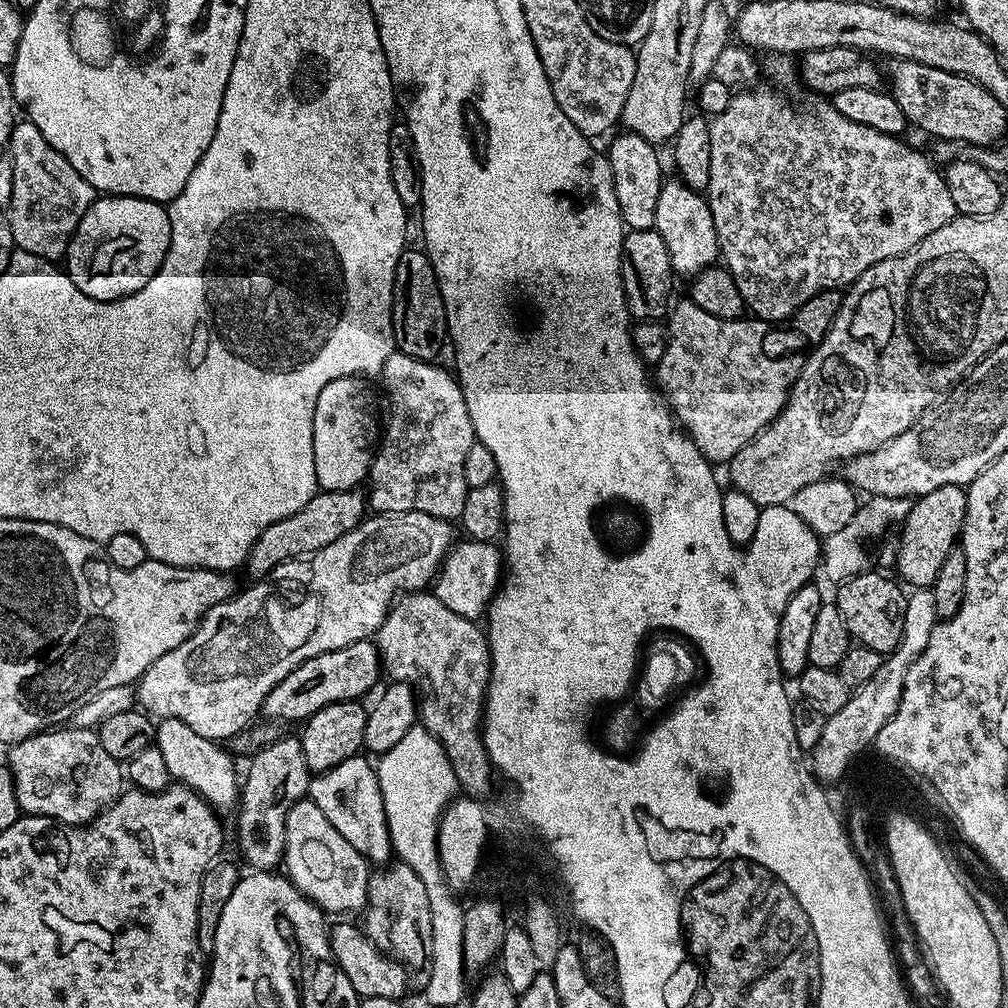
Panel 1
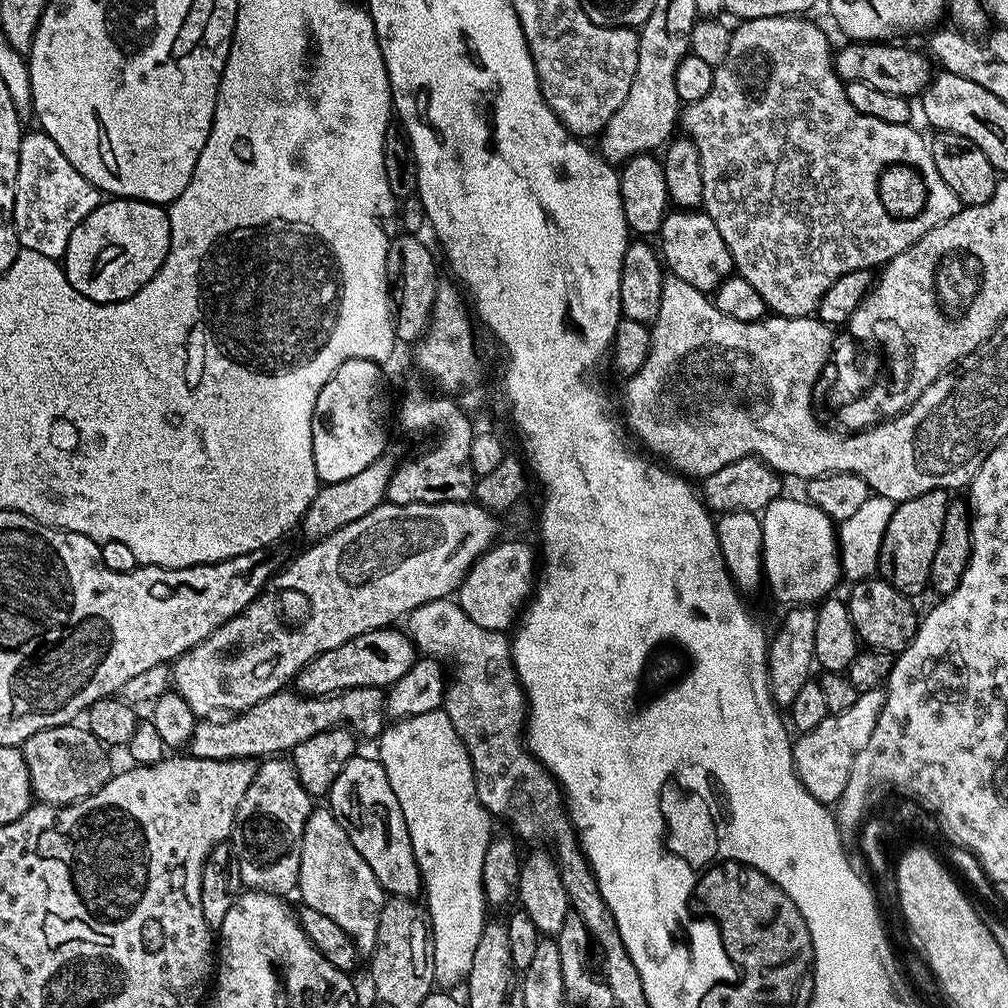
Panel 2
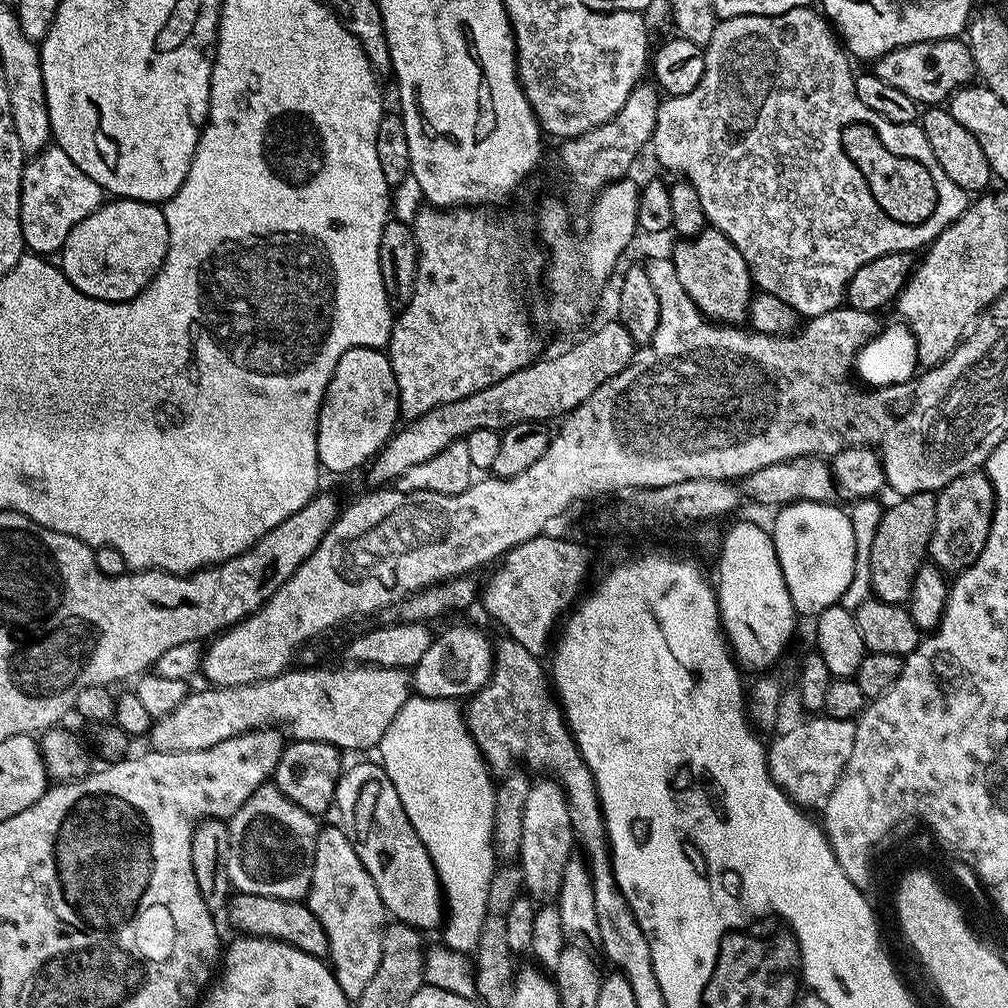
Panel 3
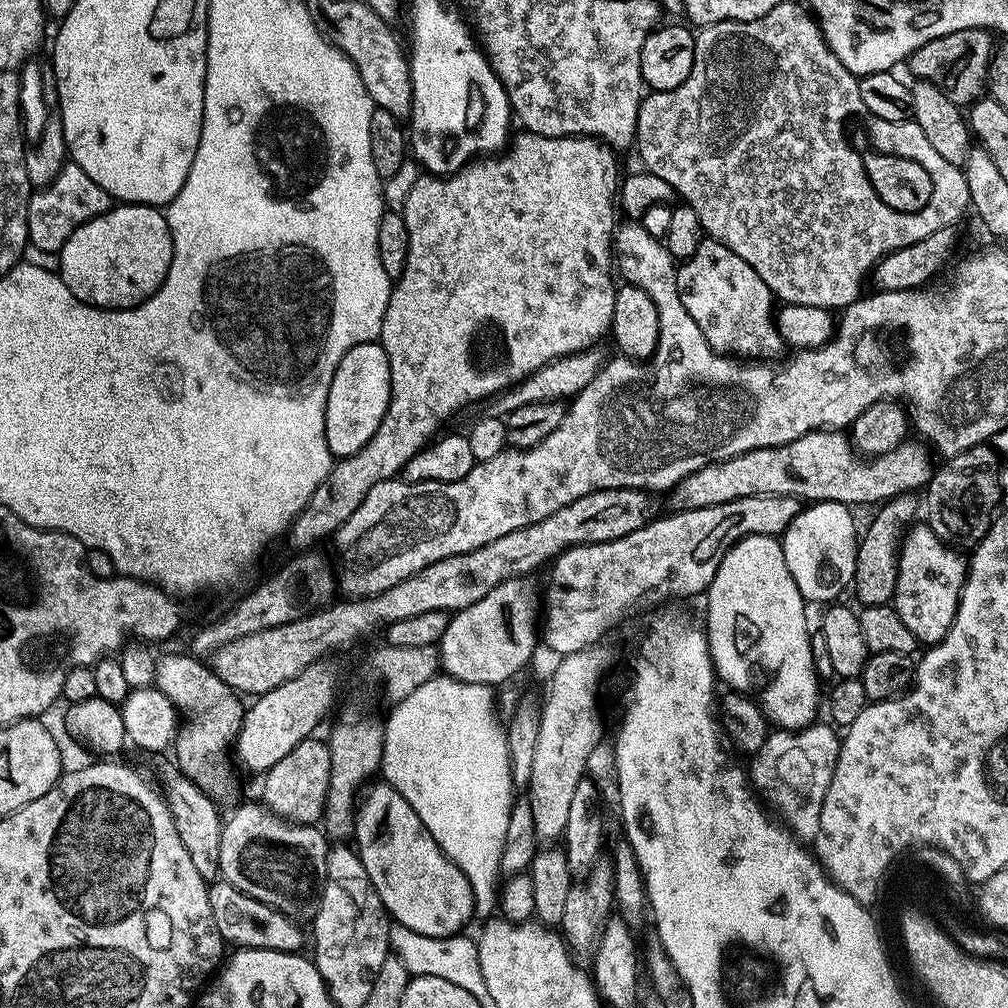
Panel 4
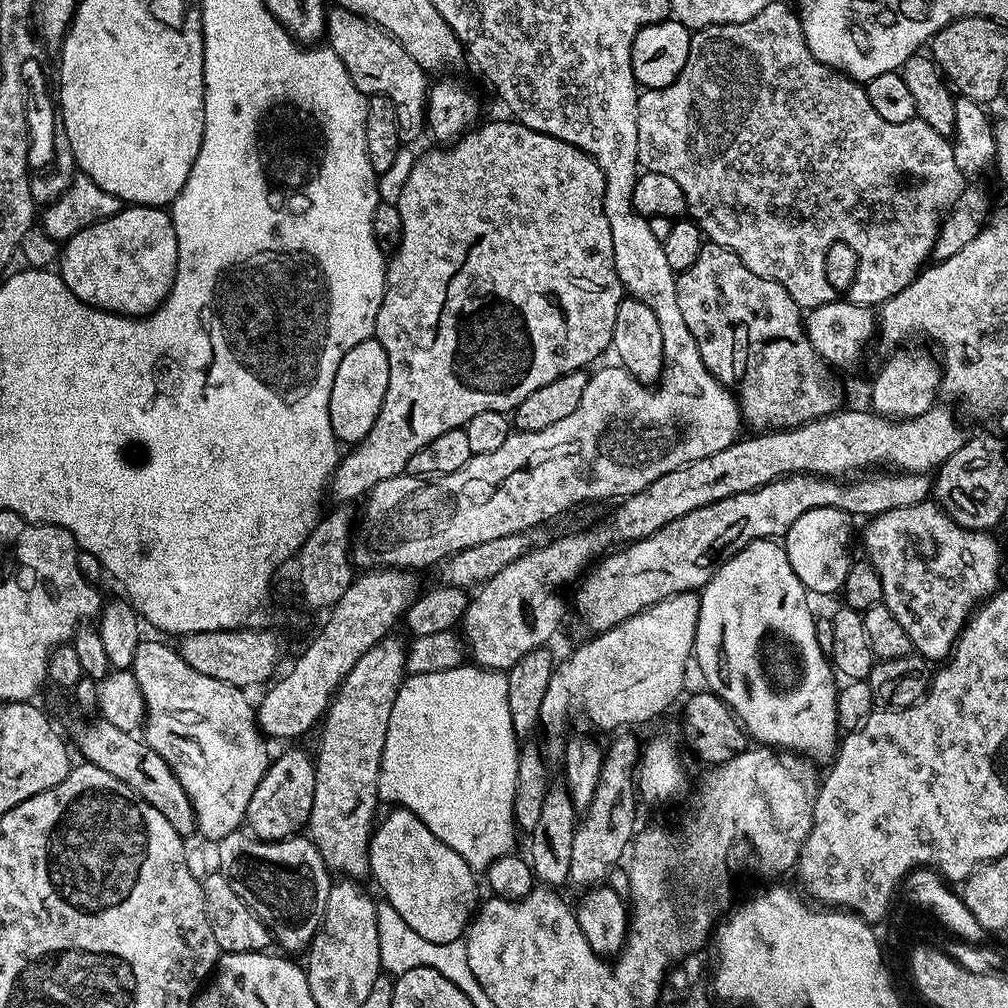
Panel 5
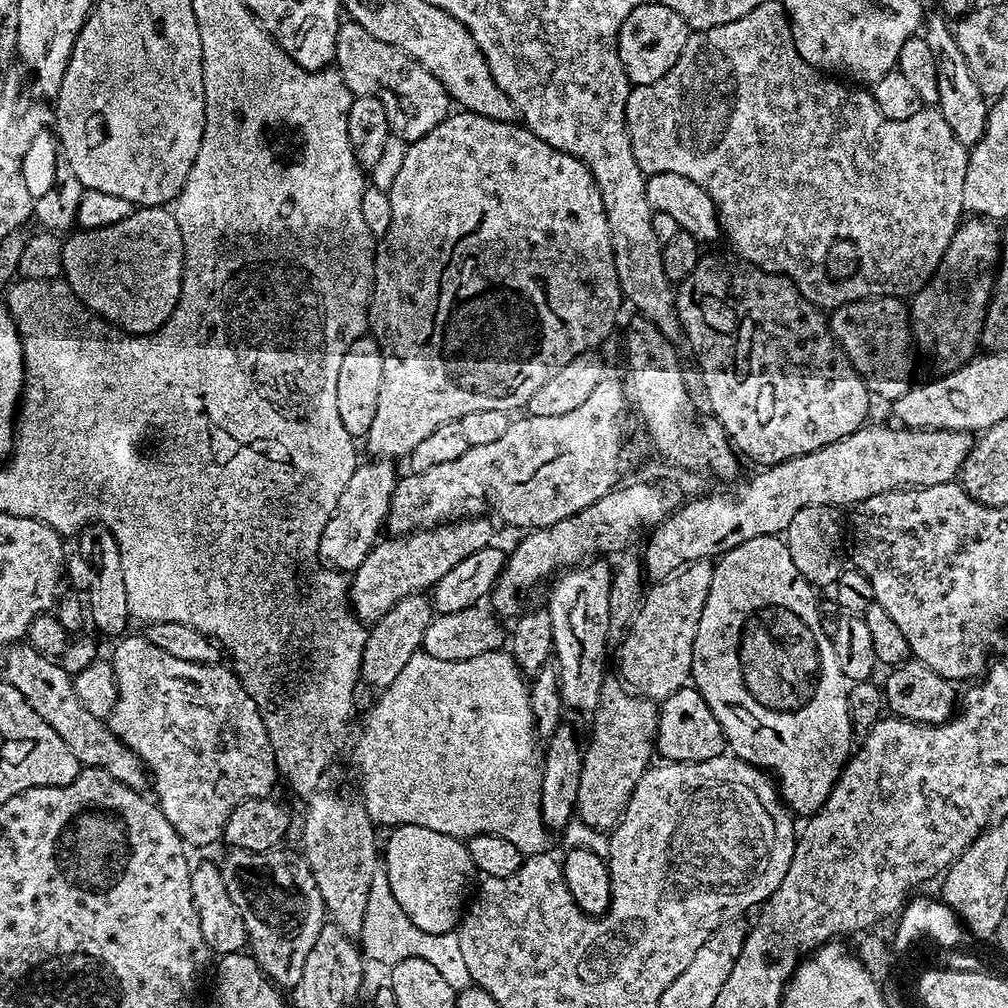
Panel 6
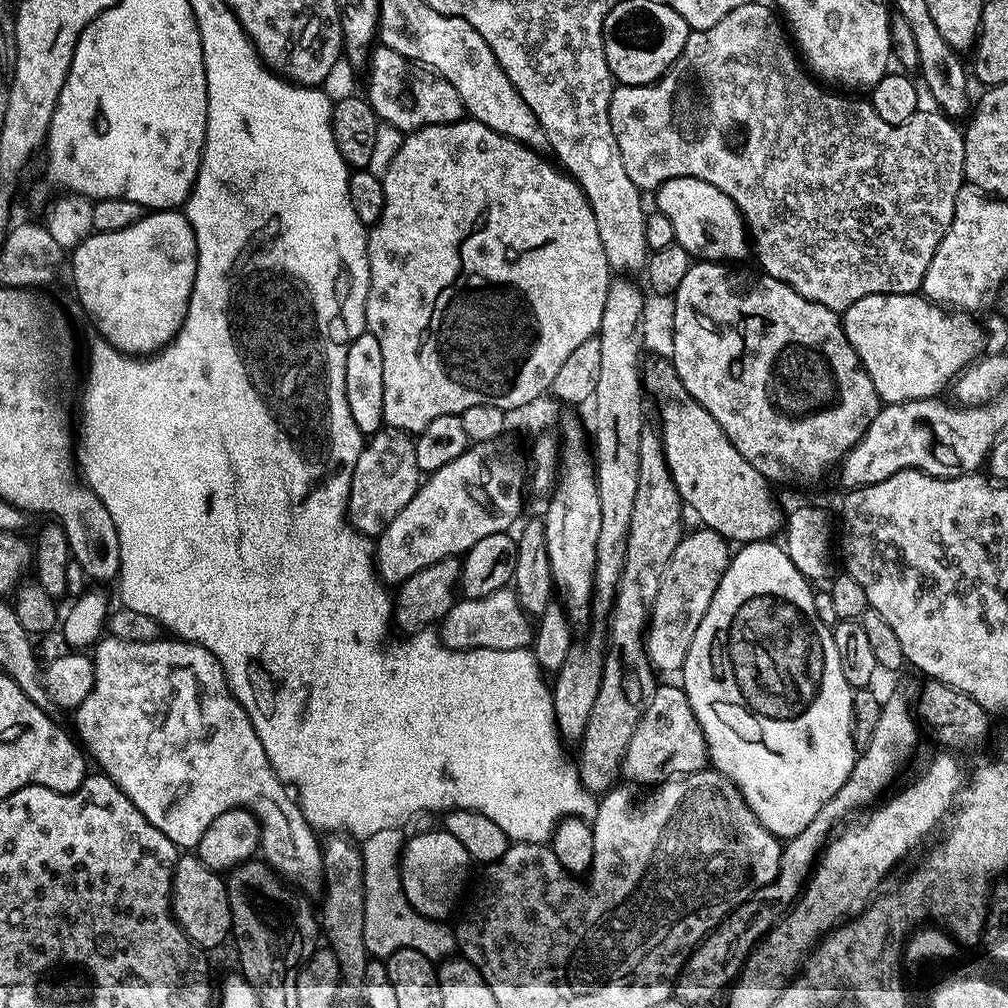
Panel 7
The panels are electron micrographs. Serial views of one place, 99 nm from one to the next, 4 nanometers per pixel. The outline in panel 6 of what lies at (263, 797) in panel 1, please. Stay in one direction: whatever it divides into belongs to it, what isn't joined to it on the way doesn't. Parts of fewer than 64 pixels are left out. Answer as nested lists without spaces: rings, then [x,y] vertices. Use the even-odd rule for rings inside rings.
[[[233,848],[224,861],[219,861],[218,867],[222,883],[234,906],[238,906],[242,922],[246,922],[250,954],[277,988],[294,990],[302,978],[306,957],[325,926],[326,913],[322,894],[318,894],[318,882],[314,882],[314,874],[303,855],[299,851],[284,851]]]

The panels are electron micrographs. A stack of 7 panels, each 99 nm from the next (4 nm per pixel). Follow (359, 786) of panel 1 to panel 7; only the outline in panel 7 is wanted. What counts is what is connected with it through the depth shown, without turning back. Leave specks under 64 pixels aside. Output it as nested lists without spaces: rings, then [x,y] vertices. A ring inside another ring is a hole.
[[[437,830],[409,835],[400,853],[400,885],[404,897],[420,915],[427,916],[429,920],[443,921],[448,918],[444,916],[451,914],[452,907],[461,903],[460,891],[468,880],[468,864],[470,857],[466,846],[462,846],[454,834]]]

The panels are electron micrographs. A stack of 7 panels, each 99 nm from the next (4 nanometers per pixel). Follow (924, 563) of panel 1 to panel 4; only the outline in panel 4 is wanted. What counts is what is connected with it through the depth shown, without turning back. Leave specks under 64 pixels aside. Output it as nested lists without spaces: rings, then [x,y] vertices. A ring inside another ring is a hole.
[[[907,492],[901,496],[896,496],[892,500],[886,500],[875,509],[876,520],[868,529],[863,529],[856,545],[856,569],[851,587],[856,588],[856,596],[864,606],[878,606],[891,601],[896,593],[896,583],[898,582],[898,562],[900,561],[900,545],[906,535],[905,529],[899,528],[892,520],[912,520],[916,515],[921,515],[922,504],[916,501],[917,497],[913,493]]]

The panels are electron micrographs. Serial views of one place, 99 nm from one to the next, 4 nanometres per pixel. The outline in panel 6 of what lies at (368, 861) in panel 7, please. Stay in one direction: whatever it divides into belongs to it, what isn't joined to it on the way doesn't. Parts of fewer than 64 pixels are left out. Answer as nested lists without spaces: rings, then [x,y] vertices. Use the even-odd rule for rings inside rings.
[[[378,870],[374,874],[374,882],[370,882],[370,898],[366,902],[366,918],[362,918],[358,944],[371,963],[373,960],[376,964],[391,966],[406,958],[422,958],[430,962],[430,966],[434,966],[434,970],[438,970],[446,982],[450,982],[453,990],[473,987],[470,970],[466,970],[459,935],[456,932],[426,934],[426,930],[418,930],[418,926],[406,918],[402,906],[398,906],[398,898],[394,898],[388,875],[382,870]]]

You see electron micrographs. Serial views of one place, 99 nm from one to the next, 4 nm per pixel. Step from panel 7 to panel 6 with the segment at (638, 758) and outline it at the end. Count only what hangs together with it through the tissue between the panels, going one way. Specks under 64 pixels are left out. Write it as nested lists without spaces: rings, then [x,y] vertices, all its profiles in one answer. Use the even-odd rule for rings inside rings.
[[[694,686],[679,688],[674,694],[667,696],[659,705],[656,718],[656,738],[654,748],[660,752],[665,761],[693,764],[706,762],[710,758],[725,755],[726,741],[722,726],[718,726],[718,718],[706,706],[702,694]]]

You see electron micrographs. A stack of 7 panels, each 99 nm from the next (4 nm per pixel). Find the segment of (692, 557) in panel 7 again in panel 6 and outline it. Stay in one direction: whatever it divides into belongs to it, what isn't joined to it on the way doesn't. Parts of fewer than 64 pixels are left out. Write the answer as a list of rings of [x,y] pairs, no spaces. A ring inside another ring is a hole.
[[[711,559],[693,560],[678,569],[673,576],[653,583],[645,591],[644,598],[640,602],[640,609],[623,633],[624,641],[620,644],[620,673],[618,676],[631,691],[645,696],[648,700],[663,702],[667,696],[674,694],[679,688],[689,683],[692,675],[694,638],[698,630],[698,622],[702,618],[702,606],[706,606],[706,598],[710,594],[713,567]]]

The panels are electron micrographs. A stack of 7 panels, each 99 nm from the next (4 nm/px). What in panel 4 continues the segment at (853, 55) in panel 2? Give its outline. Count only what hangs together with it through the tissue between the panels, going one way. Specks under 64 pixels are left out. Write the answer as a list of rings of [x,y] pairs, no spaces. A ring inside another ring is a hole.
[[[986,28],[954,30],[942,38],[926,42],[926,46],[909,56],[906,68],[913,72],[916,80],[928,80],[938,86],[950,98],[950,102],[961,106],[971,106],[985,95],[988,82],[988,67],[994,51],[993,33]]]

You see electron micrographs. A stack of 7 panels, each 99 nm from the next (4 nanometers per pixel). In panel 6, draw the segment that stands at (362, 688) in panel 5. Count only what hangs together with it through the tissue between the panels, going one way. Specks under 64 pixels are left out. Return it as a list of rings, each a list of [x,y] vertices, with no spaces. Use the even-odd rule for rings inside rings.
[[[417,594],[407,596],[397,602],[386,615],[375,621],[368,628],[366,646],[362,650],[362,662],[360,663],[360,679],[366,685],[383,690],[402,674],[402,666],[414,658],[416,652],[421,651],[426,638],[426,626],[430,626],[434,615],[432,601],[427,595]],[[317,790],[311,796],[307,797],[306,804],[308,804],[308,809],[304,812],[304,848],[302,847],[302,855],[314,874],[314,882],[318,882],[318,894],[322,894],[322,902],[324,903],[324,911],[327,919],[331,923],[336,924],[338,930],[342,930],[342,934],[356,938],[359,937],[362,930],[362,918],[366,918],[366,902],[370,898],[370,882],[374,882],[374,874],[378,871],[378,844],[376,848],[376,832],[378,832],[378,828],[366,814],[363,803],[355,795],[352,795],[352,797],[347,796],[344,792],[324,791]]]

